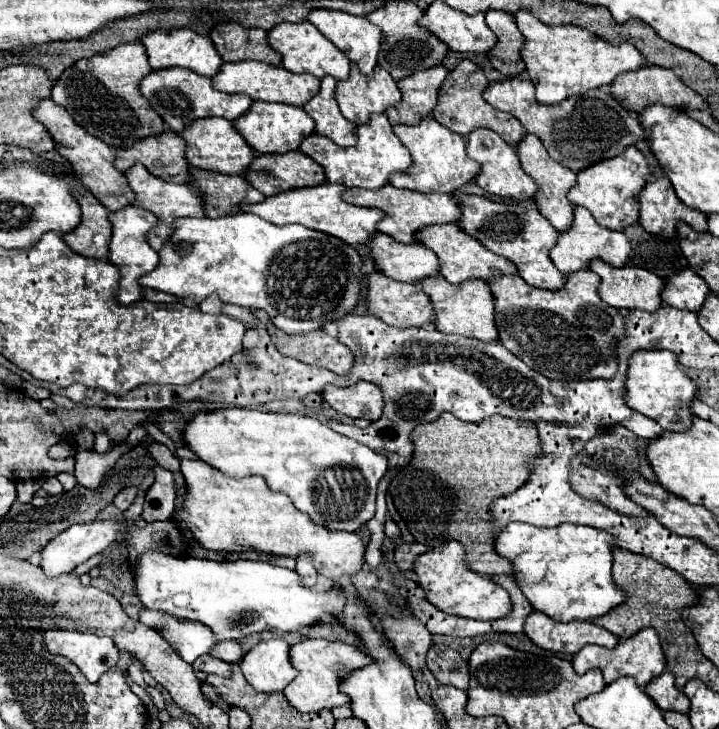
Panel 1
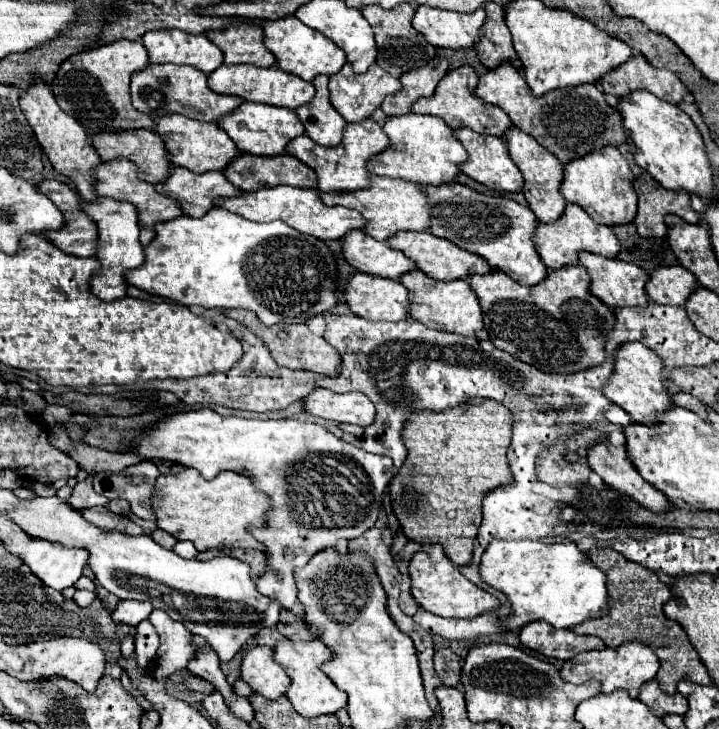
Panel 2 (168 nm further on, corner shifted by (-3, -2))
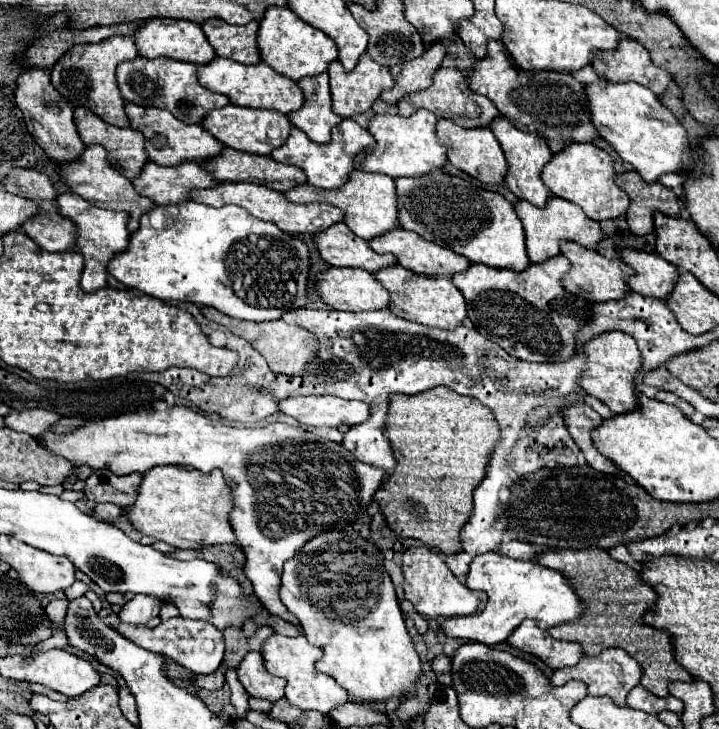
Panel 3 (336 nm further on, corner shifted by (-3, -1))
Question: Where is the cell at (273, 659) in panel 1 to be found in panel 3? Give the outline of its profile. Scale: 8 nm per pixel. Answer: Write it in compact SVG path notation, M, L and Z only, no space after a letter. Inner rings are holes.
M248 652L240 666L236 668L236 674L244 690L254 698L266 698L276 702L284 696L286 680L274 678L272 674L266 672L260 652Z

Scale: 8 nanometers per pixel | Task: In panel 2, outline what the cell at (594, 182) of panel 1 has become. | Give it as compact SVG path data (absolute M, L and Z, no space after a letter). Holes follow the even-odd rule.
M606 147L588 157L570 161L564 169L564 181L560 193L568 203L580 205L594 221L614 227L620 223L630 223L636 217L638 195L634 189L634 177L626 157L616 147Z

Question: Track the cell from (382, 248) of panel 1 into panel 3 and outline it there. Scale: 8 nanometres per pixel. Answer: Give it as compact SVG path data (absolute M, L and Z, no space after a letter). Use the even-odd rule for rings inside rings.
M336 222L314 234L314 242L320 258L330 266L354 266L366 272L378 272L380 268L396 264L392 254L376 254L368 242L350 232L344 222Z

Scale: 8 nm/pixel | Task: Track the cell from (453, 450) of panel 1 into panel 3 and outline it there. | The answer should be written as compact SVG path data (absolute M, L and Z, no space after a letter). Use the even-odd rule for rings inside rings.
M438 386L414 396L390 394L386 438L390 440L396 468L374 494L374 502L378 502L390 530L400 538L418 538L442 554L460 552L458 530L462 530L472 514L472 492L484 478L488 454L494 450L498 436L500 430L494 422L494 416L478 400L472 400L472 396L460 396L446 386Z

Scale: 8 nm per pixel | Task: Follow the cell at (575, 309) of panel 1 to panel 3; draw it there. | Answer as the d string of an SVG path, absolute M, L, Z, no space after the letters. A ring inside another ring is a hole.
M564 256L530 264L526 272L472 264L466 272L452 274L452 282L462 292L468 318L482 336L496 342L518 360L562 362L574 354L574 336L590 314L588 302L562 288L560 278L568 270L570 262Z

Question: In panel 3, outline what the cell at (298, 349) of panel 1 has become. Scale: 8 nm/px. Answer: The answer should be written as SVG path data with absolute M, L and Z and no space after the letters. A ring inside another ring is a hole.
M202 306L200 308L202 314L216 324L222 324L224 328L228 328L230 332L234 332L236 336L242 336L254 350L258 350L262 354L262 358L268 362L270 370L276 374L302 374L308 364L312 362L312 358L318 352L318 340L312 332L300 328L300 326L292 326L284 320L270 320L270 322L250 322L250 320L236 320L230 318L226 314L220 314L218 310L210 308L210 306Z

